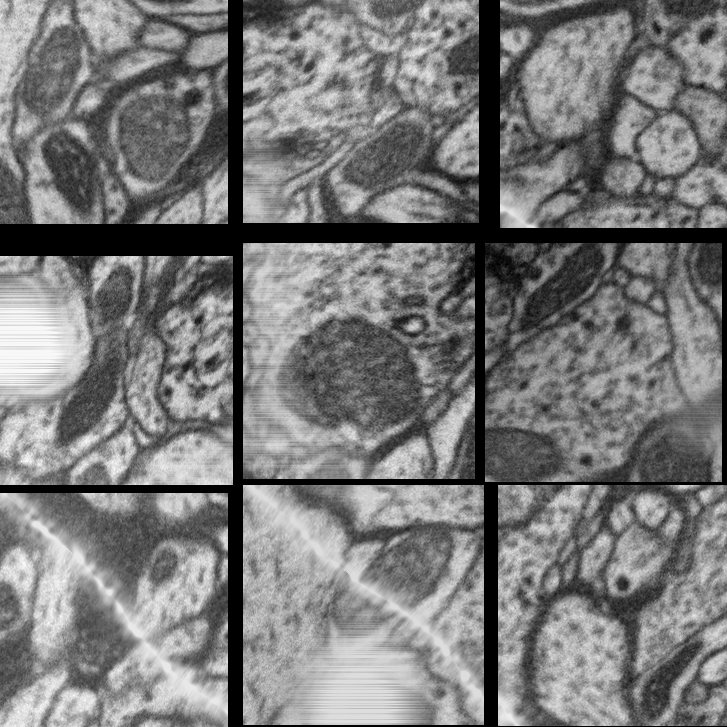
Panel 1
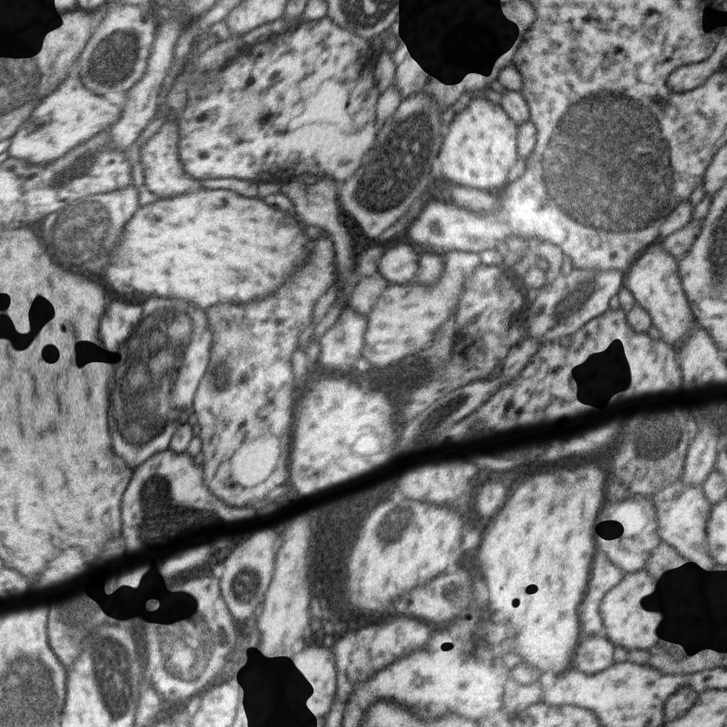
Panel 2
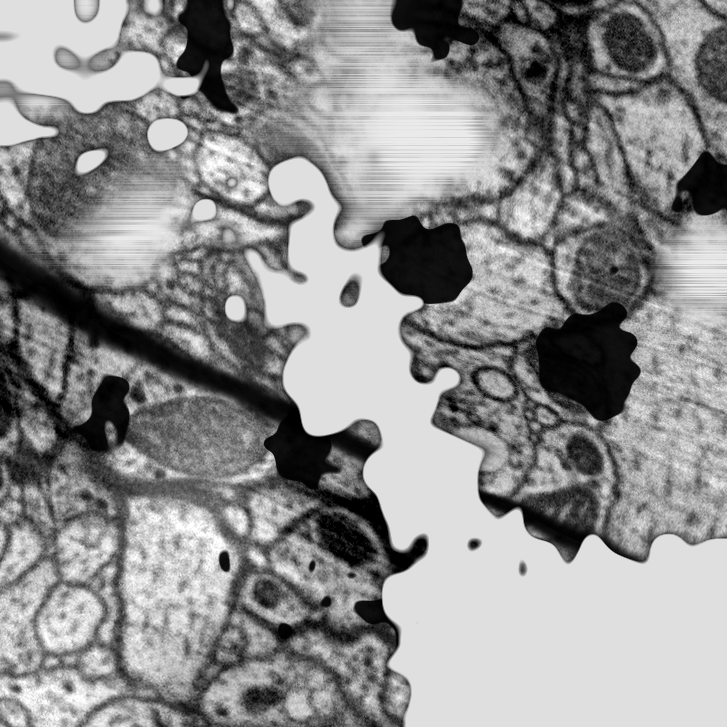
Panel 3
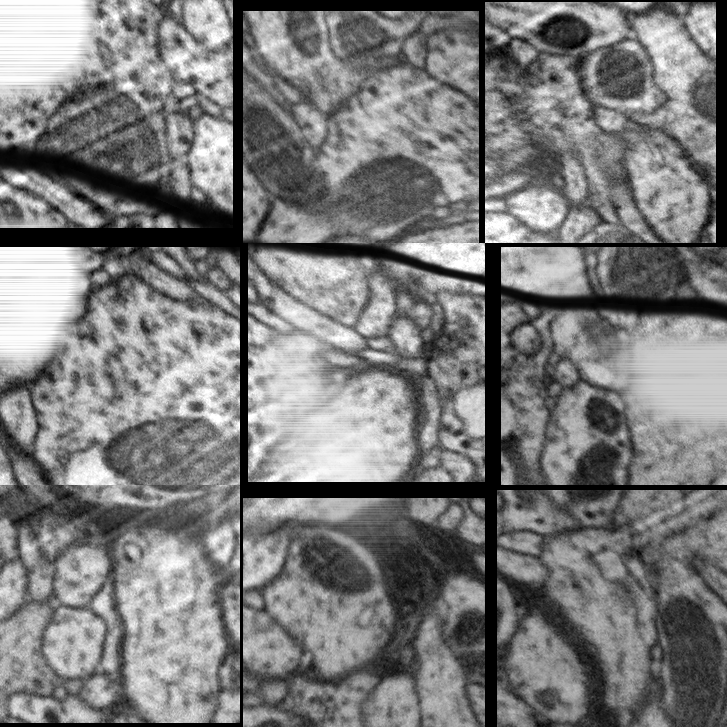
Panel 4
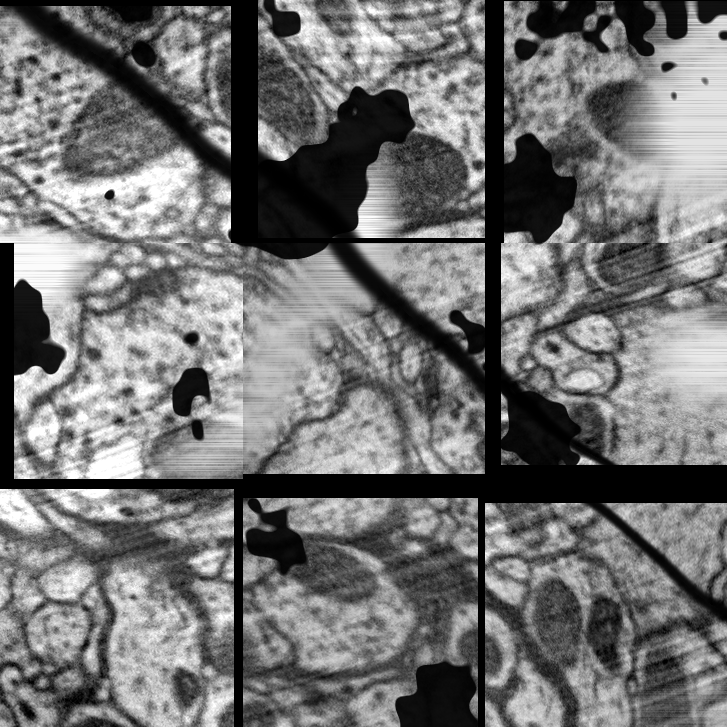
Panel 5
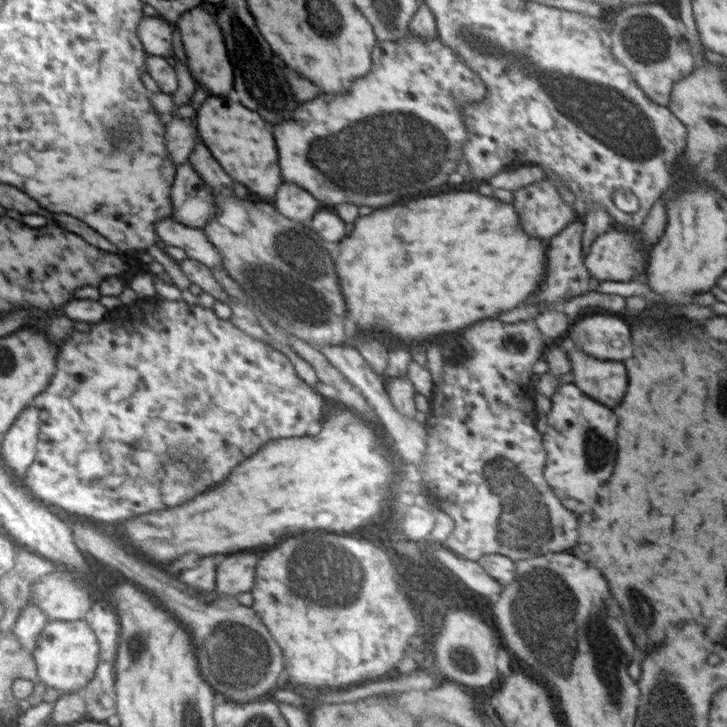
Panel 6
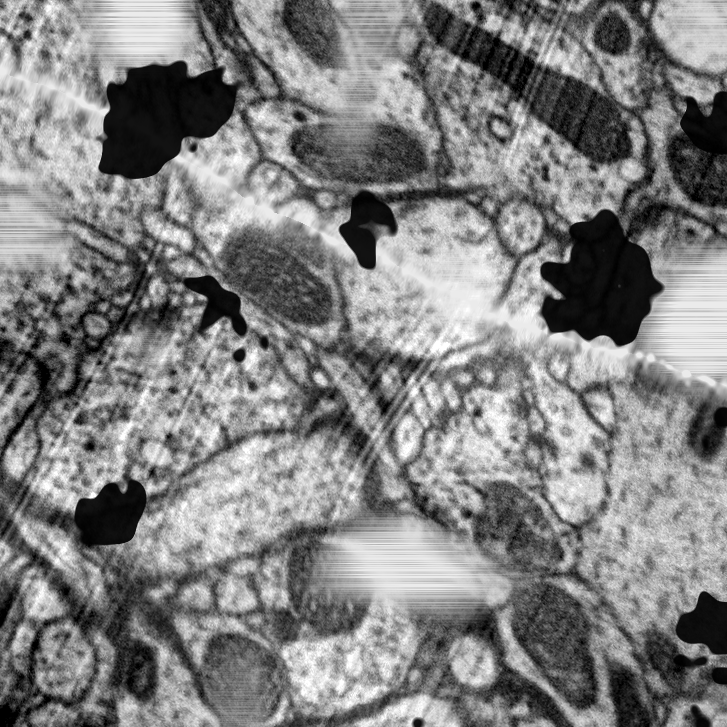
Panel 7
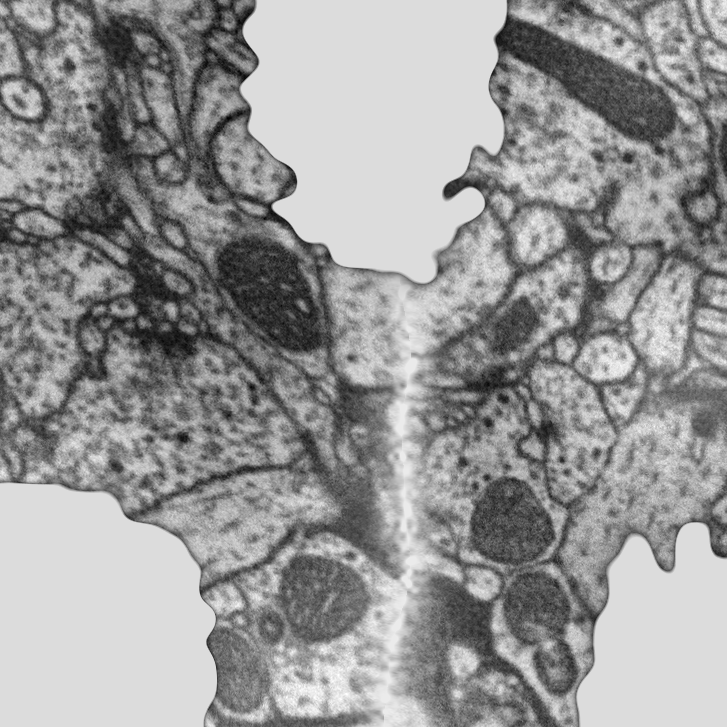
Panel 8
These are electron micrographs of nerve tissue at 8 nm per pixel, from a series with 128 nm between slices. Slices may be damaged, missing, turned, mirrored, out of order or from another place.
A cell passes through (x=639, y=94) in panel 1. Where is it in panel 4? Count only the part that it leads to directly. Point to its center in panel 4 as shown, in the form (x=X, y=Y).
(x=80, y=572)

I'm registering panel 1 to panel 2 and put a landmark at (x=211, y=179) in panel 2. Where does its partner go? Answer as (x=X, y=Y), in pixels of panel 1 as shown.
(x=193, y=422)

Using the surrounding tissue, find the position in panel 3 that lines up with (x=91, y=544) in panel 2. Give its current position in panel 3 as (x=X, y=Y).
(x=647, y=522)

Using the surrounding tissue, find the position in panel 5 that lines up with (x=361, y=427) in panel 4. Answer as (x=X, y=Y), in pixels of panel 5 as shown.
(x=365, y=440)

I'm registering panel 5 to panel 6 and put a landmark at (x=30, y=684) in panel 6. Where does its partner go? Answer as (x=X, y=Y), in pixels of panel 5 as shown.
(x=18, y=667)

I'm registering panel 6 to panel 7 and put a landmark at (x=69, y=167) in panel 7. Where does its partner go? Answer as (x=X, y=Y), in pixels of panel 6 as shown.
(x=67, y=173)

